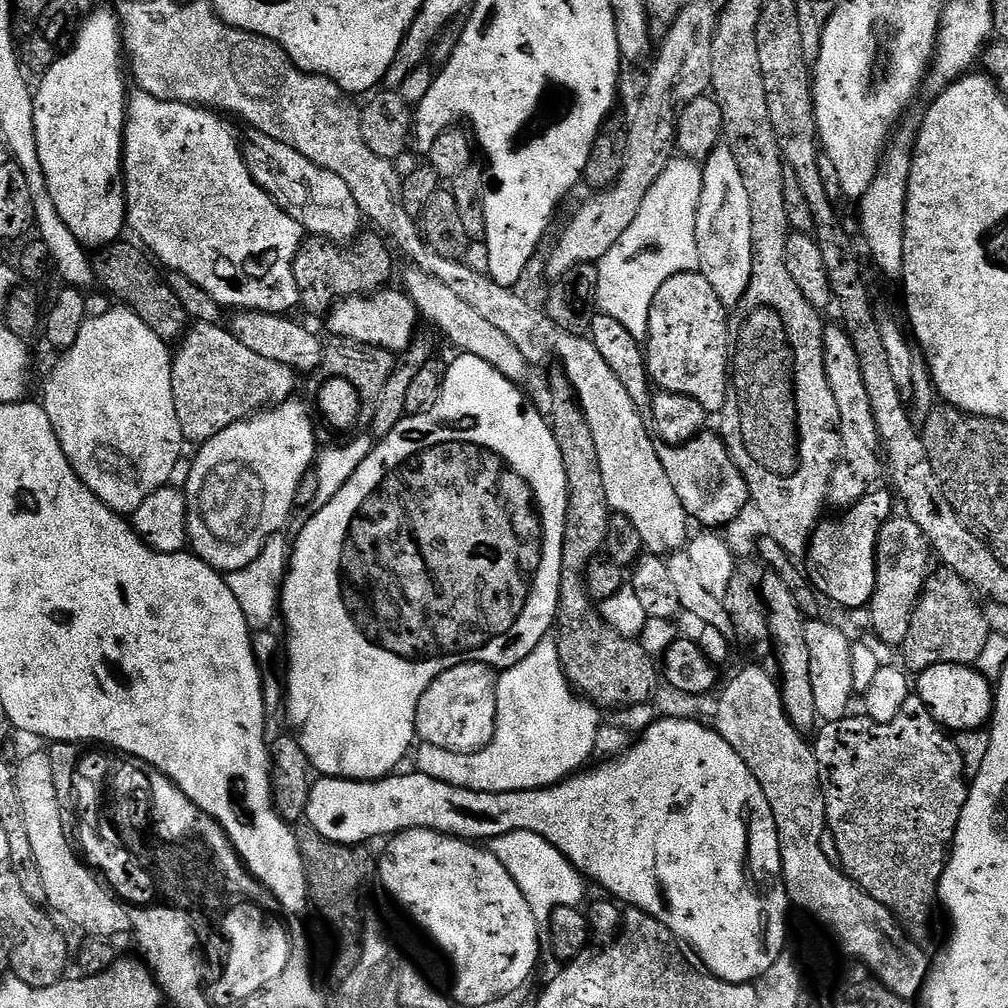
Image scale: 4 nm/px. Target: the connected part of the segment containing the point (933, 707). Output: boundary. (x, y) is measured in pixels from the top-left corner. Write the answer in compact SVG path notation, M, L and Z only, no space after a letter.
M939 664L922 670L915 677L914 692L922 698L936 723L949 733L983 729L992 719L993 681L967 664Z

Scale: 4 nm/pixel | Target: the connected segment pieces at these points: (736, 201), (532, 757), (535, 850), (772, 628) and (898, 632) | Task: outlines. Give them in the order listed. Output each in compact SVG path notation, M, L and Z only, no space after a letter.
M721 146L714 149L703 161L704 177L702 178L702 194L698 202L698 218L696 219L696 237L698 238L698 254L700 255L699 271L714 286L714 294L724 303L725 308L732 310L740 303L750 284L752 277L752 211L750 210L750 194L746 194L746 182L742 182L742 170L738 170L738 162L732 149Z
M545 638L530 650L530 654L526 654L526 658L522 658L522 662L503 669L496 676L496 729L492 740L482 751L465 754L421 743L414 752L415 767L422 774L442 782L479 792L530 792L533 788L546 788L581 771L591 761L588 759L595 746L606 758L619 755L627 748L629 735L615 724L600 729L600 715L601 709L577 695L564 677L555 639Z
M511 832L491 841L490 851L505 867L528 905L532 907L533 913L548 914L554 908L583 905L585 877L543 836L533 832Z
M765 573L761 579L761 596L768 609L768 633L770 644L774 646L774 654L780 668L781 696L787 716L792 725L801 732L807 732L815 723L814 690L810 676L810 658L805 638L804 615L797 608L794 596L777 575Z
M896 514L882 526L876 547L876 585L870 605L871 631L884 644L900 644L912 635L912 615L933 575L934 553L926 534L907 515Z

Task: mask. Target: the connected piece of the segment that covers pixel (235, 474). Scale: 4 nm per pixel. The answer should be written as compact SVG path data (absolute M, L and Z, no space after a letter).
M299 398L285 400L283 404L269 407L267 410L261 410L246 420L239 420L234 426L226 426L226 430L222 430L222 434L214 434L214 438L210 438L206 443L199 445L197 452L200 453L194 456L192 460L190 478L186 485L186 495L188 497L188 542L191 551L199 560L206 562L221 574L242 570L242 566L250 566L250 562L254 562L254 558L258 558L258 554L262 554L269 536L281 531L293 515L296 508L295 495L298 491L298 484L301 482L302 476L317 462L316 428L312 425L312 416L308 413L307 406Z

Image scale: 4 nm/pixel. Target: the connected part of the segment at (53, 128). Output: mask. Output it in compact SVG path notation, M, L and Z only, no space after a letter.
M115 11L112 12L92 12L89 16L83 17L80 30L76 34L76 40L67 52L57 56L56 61L49 68L43 69L40 80L40 89L35 89L34 106L34 130L37 132L38 158L41 159L42 170L48 180L50 196L54 198L58 214L62 222L69 227L71 234L80 244L88 250L100 250L109 244L115 244L121 239L120 231L126 228L126 213L128 211L128 201L124 199L124 125L128 115L128 98L130 88L124 85L126 80L126 60L125 50L122 43L122 29L120 18Z

